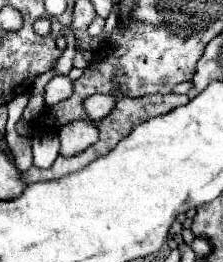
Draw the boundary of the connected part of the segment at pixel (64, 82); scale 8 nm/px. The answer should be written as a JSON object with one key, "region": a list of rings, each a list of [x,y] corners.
{"region":[[[55,76],[49,80],[45,88],[45,104],[53,106],[71,96],[71,92],[73,92],[73,80],[69,76]]]}

